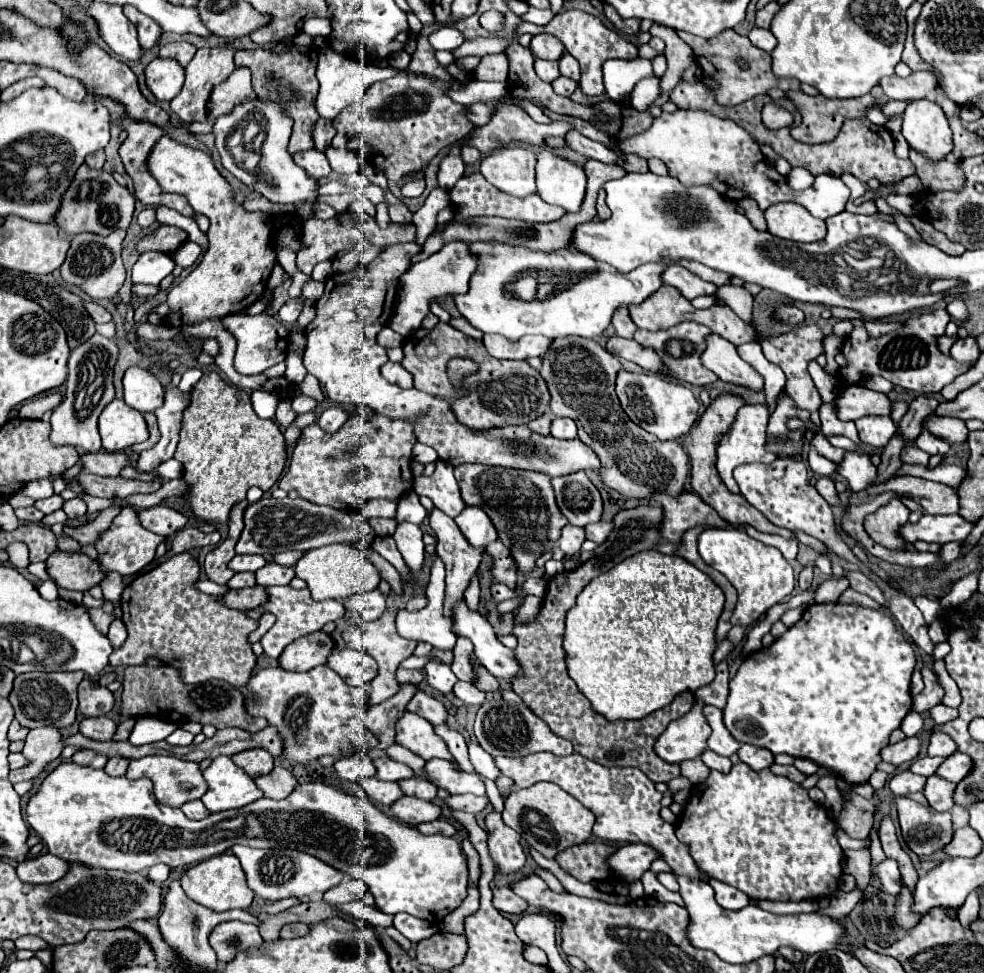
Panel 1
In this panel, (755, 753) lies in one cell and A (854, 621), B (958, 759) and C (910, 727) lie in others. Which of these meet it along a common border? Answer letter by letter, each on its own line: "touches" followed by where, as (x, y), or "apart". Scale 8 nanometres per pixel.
A: touches (760, 747)
B: apart
C: apart

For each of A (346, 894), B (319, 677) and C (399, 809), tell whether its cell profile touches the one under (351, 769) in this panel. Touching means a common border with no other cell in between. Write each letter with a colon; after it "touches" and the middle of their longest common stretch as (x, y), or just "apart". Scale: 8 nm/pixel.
A: apart
B: touches (355, 753)
C: apart

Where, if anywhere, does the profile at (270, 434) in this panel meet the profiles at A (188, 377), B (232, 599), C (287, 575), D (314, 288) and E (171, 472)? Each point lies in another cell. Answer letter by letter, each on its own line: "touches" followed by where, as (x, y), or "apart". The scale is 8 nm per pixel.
A: touches (198, 380)
B: apart
C: apart
D: apart
E: touches (180, 463)

